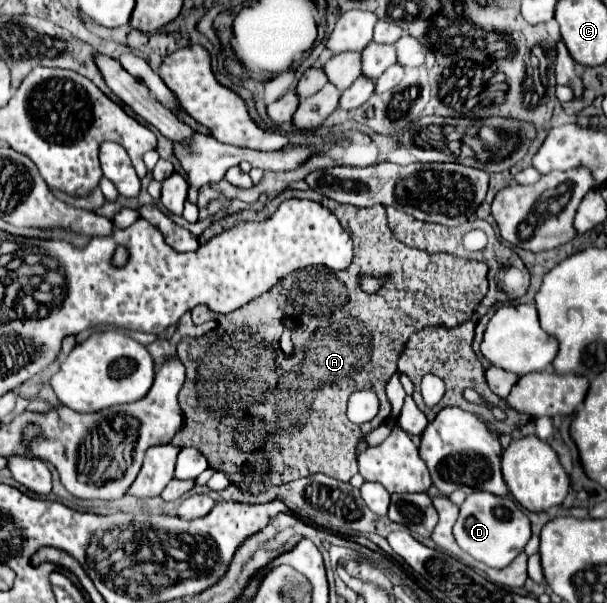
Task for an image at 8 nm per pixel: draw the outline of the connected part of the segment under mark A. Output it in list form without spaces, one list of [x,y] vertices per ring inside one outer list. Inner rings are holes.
[[[284,190],[280,196],[270,200],[264,210],[245,210],[214,222],[210,228],[206,228],[198,236],[198,242],[206,244],[210,238],[222,234],[224,230],[230,229],[239,221],[263,221],[264,218],[270,216],[270,212],[276,212],[278,206],[288,198],[312,198],[330,209],[354,240],[354,260],[346,270],[338,270],[338,272],[324,270],[324,268],[320,268],[320,270],[308,268],[308,270],[292,272],[292,274],[288,274],[288,278],[280,280],[274,286],[274,290],[268,290],[268,294],[254,298],[252,302],[248,302],[246,306],[242,306],[230,314],[218,314],[206,306],[196,306],[192,310],[192,320],[218,320],[218,326],[200,338],[182,338],[178,344],[178,358],[186,366],[186,382],[178,396],[180,408],[184,412],[184,428],[172,438],[174,446],[192,446],[192,448],[200,450],[206,456],[208,466],[212,470],[224,472],[232,484],[236,484],[238,488],[248,490],[252,494],[276,488],[280,484],[286,484],[286,482],[292,482],[292,480],[298,480],[302,476],[316,474],[316,472],[322,472],[336,480],[348,482],[358,472],[358,460],[356,460],[358,442],[378,424],[386,422],[386,418],[390,414],[390,402],[386,400],[384,386],[390,380],[390,376],[396,374],[398,370],[400,370],[400,374],[406,374],[414,382],[412,398],[416,400],[418,408],[426,414],[428,422],[432,422],[434,416],[442,408],[458,406],[474,416],[480,416],[488,424],[488,428],[498,436],[504,432],[510,434],[512,428],[518,430],[528,424],[530,418],[526,414],[520,414],[520,412],[508,408],[508,404],[504,400],[500,400],[496,394],[492,394],[492,390],[488,388],[486,378],[484,378],[484,368],[472,352],[472,338],[474,338],[476,322],[488,312],[488,308],[494,302],[508,300],[507,294],[498,290],[498,286],[494,282],[494,274],[504,266],[526,268],[524,262],[520,260],[520,256],[516,252],[512,252],[510,248],[506,248],[496,238],[496,234],[488,222],[476,220],[476,228],[482,228],[488,236],[486,250],[478,252],[478,260],[482,260],[482,262],[476,262],[476,260],[466,260],[466,258],[470,258],[470,252],[466,252],[460,242],[462,236],[474,228],[472,222],[466,222],[458,228],[448,228],[442,224],[430,224],[424,220],[416,220],[392,206],[388,206],[386,210],[384,210],[384,206],[358,208],[358,206],[332,202],[332,199],[322,196],[322,194],[316,194],[314,190],[306,190],[306,192]],[[284,318],[292,318],[298,322],[298,328],[292,332],[294,334],[292,340],[294,340],[294,348],[296,348],[294,358],[286,358],[278,346],[278,340],[284,332]],[[424,374],[434,374],[434,376],[442,378],[446,384],[446,394],[442,396],[438,406],[430,408],[422,400],[420,382],[422,382]],[[364,388],[374,390],[378,394],[380,410],[372,418],[372,422],[354,424],[346,416],[346,402],[348,402],[350,394],[354,394],[356,390],[364,390]],[[466,388],[476,390],[492,406],[502,408],[506,412],[506,420],[494,418],[494,414],[488,406],[468,402],[462,394]]]

